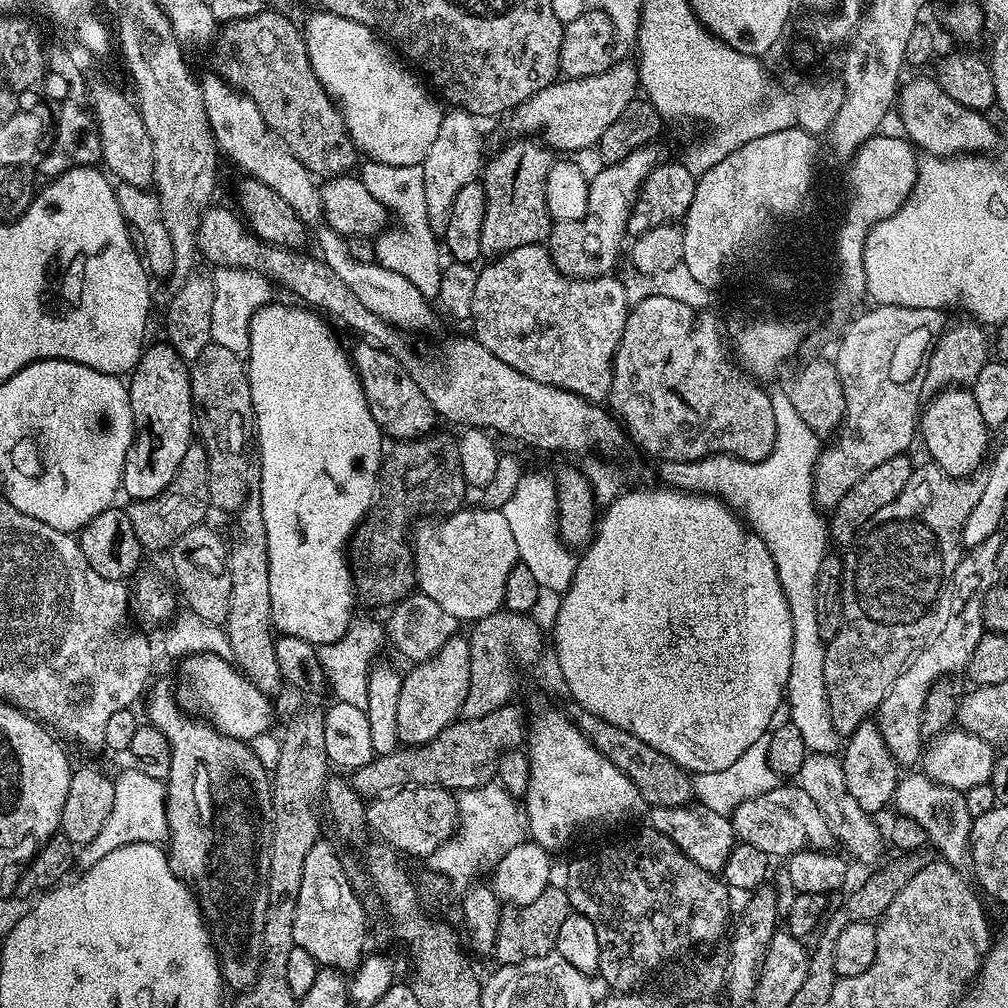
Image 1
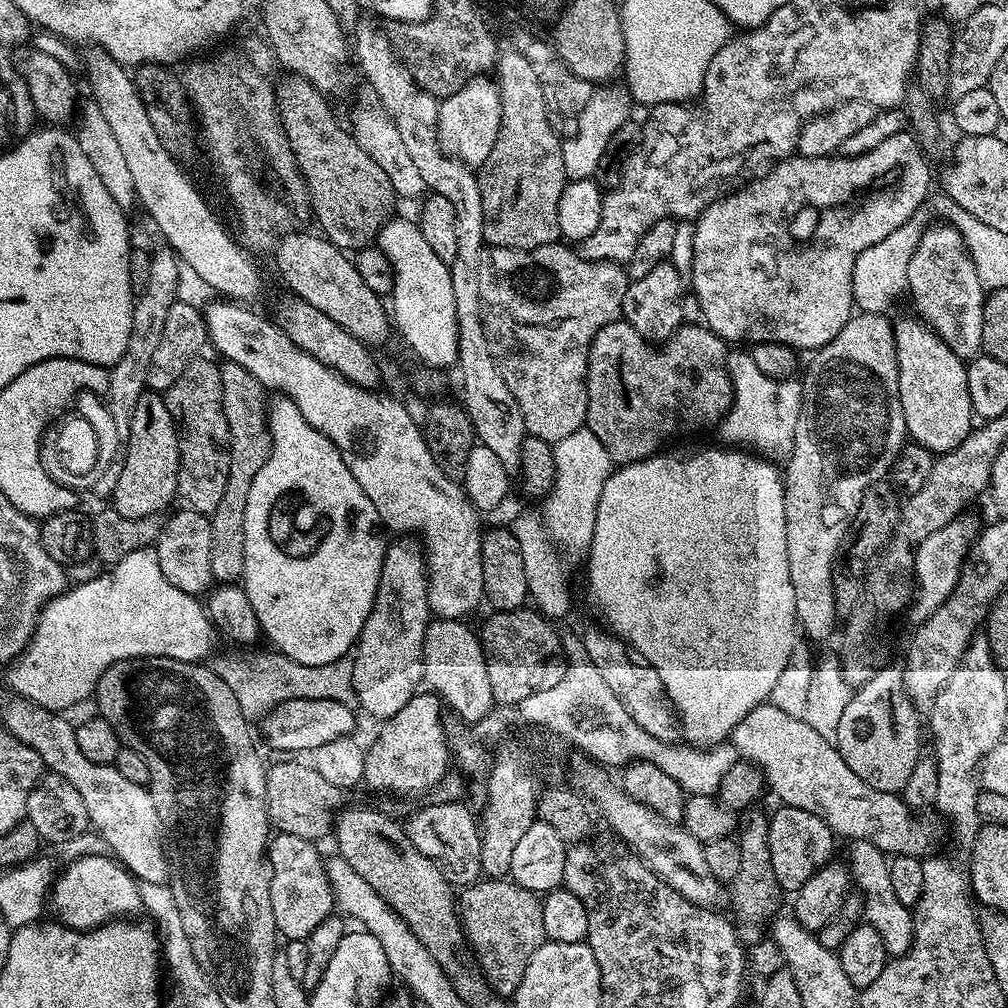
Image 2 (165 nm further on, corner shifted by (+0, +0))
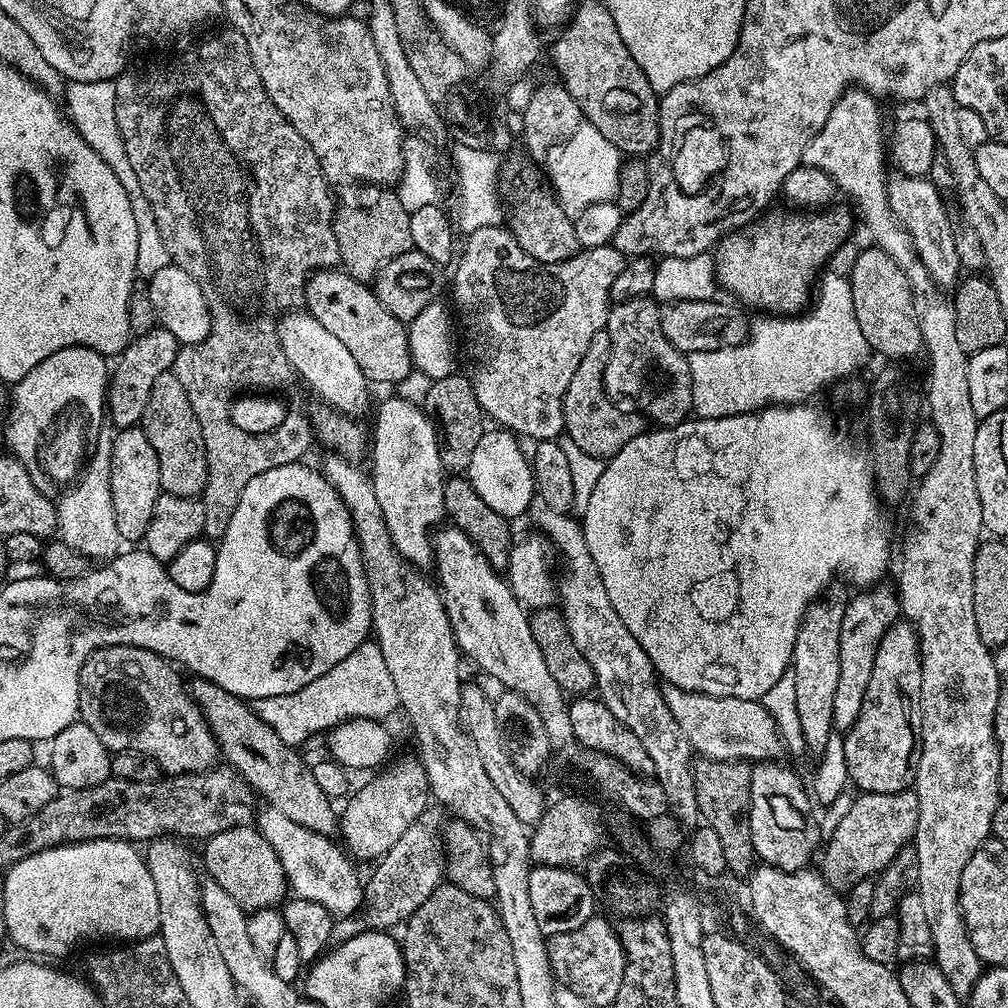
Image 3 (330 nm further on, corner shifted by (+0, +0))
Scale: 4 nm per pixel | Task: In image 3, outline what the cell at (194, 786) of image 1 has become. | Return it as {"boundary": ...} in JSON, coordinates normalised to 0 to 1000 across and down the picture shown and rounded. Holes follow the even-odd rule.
{"boundary":[[[118,639],[117,641],[109,641],[108,643],[99,643],[93,649],[89,649],[89,653],[85,653],[85,657],[79,666],[79,705],[78,713],[85,720],[89,720],[89,724],[93,724],[93,728],[97,728],[97,732],[101,732],[103,739],[112,747],[116,746],[140,746],[149,752],[153,752],[153,756],[157,756],[160,767],[170,768],[172,770],[181,770],[191,766],[205,766],[215,761],[216,755],[219,753],[218,742],[214,738],[214,733],[210,725],[206,723],[206,718],[202,715],[202,707],[198,705],[197,698],[190,692],[190,688],[185,682],[185,675],[174,667],[176,664],[164,652],[150,647],[144,643],[137,641],[129,641],[128,639]]]}

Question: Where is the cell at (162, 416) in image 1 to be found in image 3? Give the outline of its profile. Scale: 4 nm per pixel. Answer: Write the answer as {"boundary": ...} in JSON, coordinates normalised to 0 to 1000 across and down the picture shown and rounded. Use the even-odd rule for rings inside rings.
{"boundary":[[[142,424],[121,425],[116,428],[113,458],[109,466],[109,485],[120,537],[142,537],[149,522],[149,514],[153,514],[153,502],[161,490],[157,450],[149,440],[149,435],[143,430]]]}

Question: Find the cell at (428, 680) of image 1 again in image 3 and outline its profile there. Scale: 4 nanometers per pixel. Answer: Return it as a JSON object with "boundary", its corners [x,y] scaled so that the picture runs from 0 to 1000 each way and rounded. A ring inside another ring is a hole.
{"boundary":[[[412,749],[405,750],[402,754],[391,754],[380,764],[374,765],[370,769],[374,770],[366,778],[359,779],[349,791],[346,789],[344,791],[344,794],[346,793],[345,799],[342,800],[341,806],[339,802],[339,813],[335,817],[335,825],[338,830],[341,828],[341,833],[339,832],[340,840],[350,854],[376,854],[378,849],[385,846],[387,839],[391,839],[391,835],[395,835],[395,831],[399,831],[399,827],[403,827],[403,823],[407,823],[407,819],[415,812],[415,808],[419,808],[421,803],[426,801],[427,787],[421,759]]]}

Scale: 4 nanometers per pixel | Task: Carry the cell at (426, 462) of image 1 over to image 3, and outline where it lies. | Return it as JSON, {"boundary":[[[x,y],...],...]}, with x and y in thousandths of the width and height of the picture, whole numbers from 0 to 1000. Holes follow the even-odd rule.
{"boundary":[[[449,371],[429,378],[419,402],[421,409],[432,421],[434,438],[437,440],[438,462],[441,469],[460,470],[466,462],[466,453],[482,427],[482,414],[470,391],[470,383],[463,372]]]}

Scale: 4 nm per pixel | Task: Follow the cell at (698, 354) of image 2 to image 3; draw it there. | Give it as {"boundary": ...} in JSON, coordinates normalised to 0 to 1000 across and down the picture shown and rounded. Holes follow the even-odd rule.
{"boundary":[[[602,328],[589,331],[585,335],[585,343],[581,343],[581,351],[577,351],[577,359],[573,359],[573,367],[569,367],[569,372],[565,375],[565,383],[562,383],[562,395],[560,396],[560,429],[562,433],[569,437],[574,445],[579,446],[581,450],[587,451],[591,455],[599,456],[613,450],[625,435],[633,435],[635,429],[640,428],[640,414],[618,404],[612,403],[604,397],[599,389],[599,364],[601,359],[605,359],[605,335]]]}

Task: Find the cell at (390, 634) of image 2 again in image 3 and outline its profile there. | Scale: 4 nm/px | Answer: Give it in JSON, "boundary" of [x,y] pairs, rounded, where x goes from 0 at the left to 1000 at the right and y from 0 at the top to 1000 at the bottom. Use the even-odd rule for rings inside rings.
{"boundary":[[[393,391],[388,392],[378,401],[373,413],[367,456],[368,452],[367,471],[371,490],[379,502],[383,524],[387,526],[387,534],[395,550],[399,550],[399,554],[403,554],[412,563],[428,564],[431,560],[430,528],[438,519],[436,516],[439,517],[442,512],[442,469],[438,462],[432,421],[416,402]]]}

